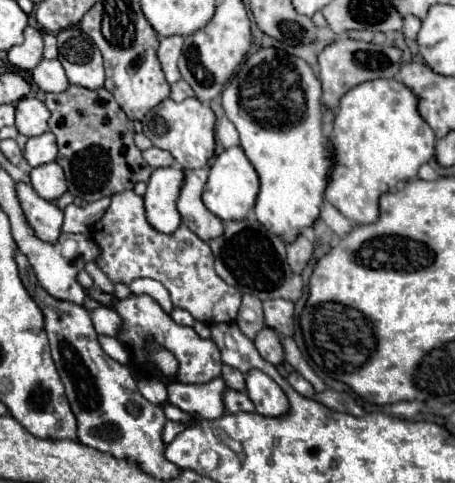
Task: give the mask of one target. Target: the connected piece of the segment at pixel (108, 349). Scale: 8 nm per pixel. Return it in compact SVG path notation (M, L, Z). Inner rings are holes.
M105 335L98 336L98 341L103 348L103 351L112 359L118 361L119 363L126 365L128 364L128 358L130 362L130 356L128 351L117 339L113 337L108 337Z

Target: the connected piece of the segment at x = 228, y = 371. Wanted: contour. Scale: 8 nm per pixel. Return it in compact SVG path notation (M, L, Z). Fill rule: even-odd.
M222 365L222 379L226 383L228 389L234 389L234 391L246 391L246 385L244 385L244 375L230 367L230 365Z

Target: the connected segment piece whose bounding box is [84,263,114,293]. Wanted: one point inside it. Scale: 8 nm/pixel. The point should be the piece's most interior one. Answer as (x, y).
(101, 281)

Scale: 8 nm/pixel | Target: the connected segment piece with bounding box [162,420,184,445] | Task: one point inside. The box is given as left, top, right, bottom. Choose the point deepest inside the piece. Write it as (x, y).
(171, 429)

